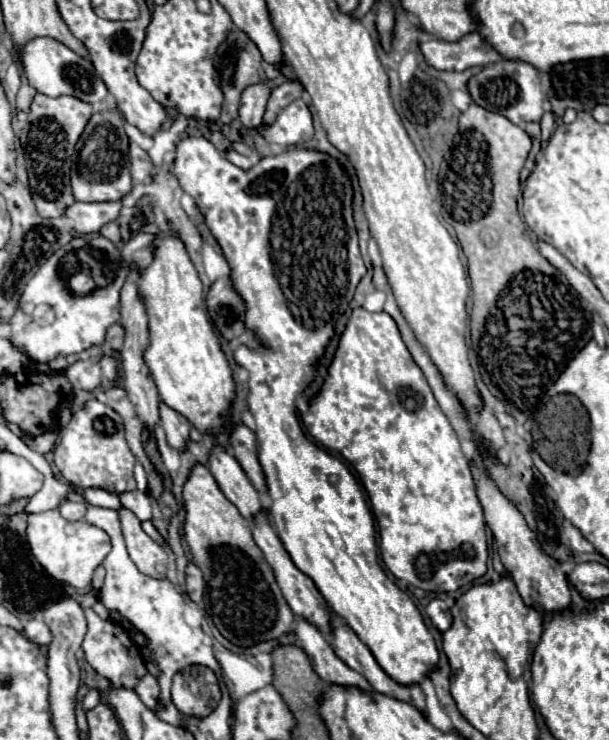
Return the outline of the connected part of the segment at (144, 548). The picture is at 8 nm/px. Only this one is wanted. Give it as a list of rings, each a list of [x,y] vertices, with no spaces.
[[[120,509],[118,513],[120,513],[122,529],[124,529],[126,547],[128,547],[132,561],[136,563],[136,567],[148,577],[166,579],[168,577],[168,567],[166,567],[168,551],[166,551],[166,547],[156,543],[154,539],[150,539],[140,529],[140,521],[132,511]]]

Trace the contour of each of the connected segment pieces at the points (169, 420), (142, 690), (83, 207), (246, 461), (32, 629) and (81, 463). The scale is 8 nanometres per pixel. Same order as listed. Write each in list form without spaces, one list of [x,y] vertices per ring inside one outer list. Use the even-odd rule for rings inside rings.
[[[160,405],[160,419],[166,431],[168,445],[174,447],[178,453],[186,451],[186,445],[190,441],[190,429],[192,429],[190,421],[180,413],[176,413],[174,409],[170,409],[168,405]]]
[[[146,675],[146,677],[142,677],[140,681],[138,681],[138,685],[136,685],[136,693],[138,693],[138,697],[142,699],[142,703],[148,707],[148,709],[156,709],[156,705],[158,705],[158,695],[160,695],[160,687],[158,687],[158,681],[156,681],[156,677],[152,677],[152,675]]]
[[[106,201],[106,203],[74,203],[70,209],[66,209],[66,215],[72,219],[74,231],[78,235],[86,233],[98,233],[106,223],[118,219],[120,215],[120,203],[118,201]]]
[[[238,425],[232,435],[230,435],[230,445],[234,451],[234,457],[238,459],[240,467],[244,469],[244,473],[248,475],[248,479],[252,481],[252,485],[260,491],[266,493],[266,477],[262,471],[262,465],[258,461],[258,445],[256,445],[256,435],[246,427],[246,425]]]
[[[30,619],[26,623],[26,629],[24,629],[26,637],[30,641],[34,641],[36,645],[48,645],[52,641],[52,633],[48,629],[48,625],[44,621],[38,621],[38,619]]]
[[[90,399],[80,411],[76,411],[70,423],[64,427],[64,435],[54,449],[54,463],[64,481],[74,487],[100,487],[110,493],[124,493],[136,489],[134,481],[134,455],[124,439],[122,417],[98,399]]]

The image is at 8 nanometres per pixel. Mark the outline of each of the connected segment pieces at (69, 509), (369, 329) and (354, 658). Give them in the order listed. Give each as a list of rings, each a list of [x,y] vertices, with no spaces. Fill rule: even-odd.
[[[62,501],[58,509],[60,509],[62,517],[68,519],[68,521],[80,521],[86,515],[86,505],[84,503],[76,503],[76,501]]]
[[[362,307],[352,311],[338,339],[324,385],[310,399],[308,411],[302,413],[302,421],[318,443],[330,451],[338,451],[358,471],[370,505],[374,497],[372,511],[380,537],[380,556],[396,579],[436,593],[456,591],[462,583],[486,573],[486,525],[468,459],[460,449],[456,431],[438,407],[420,367],[414,363],[388,313],[370,313]]]
[[[338,627],[332,633],[332,649],[334,653],[354,671],[358,671],[360,675],[364,675],[368,679],[368,683],[378,691],[378,693],[386,693],[388,697],[394,697],[398,701],[406,701],[410,705],[414,705],[418,711],[422,711],[428,717],[426,711],[426,699],[424,693],[418,685],[400,685],[394,679],[390,679],[380,665],[376,663],[374,655],[370,653],[370,649],[358,639],[358,635],[350,629],[350,627]]]

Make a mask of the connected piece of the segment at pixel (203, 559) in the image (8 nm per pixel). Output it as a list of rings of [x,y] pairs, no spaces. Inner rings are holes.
[[[200,463],[194,465],[184,485],[184,509],[184,539],[192,551],[192,561],[204,573],[206,613],[212,617],[216,629],[238,647],[252,647],[286,635],[294,613],[282,597],[264,553],[252,539],[252,525],[224,497],[208,467]]]

